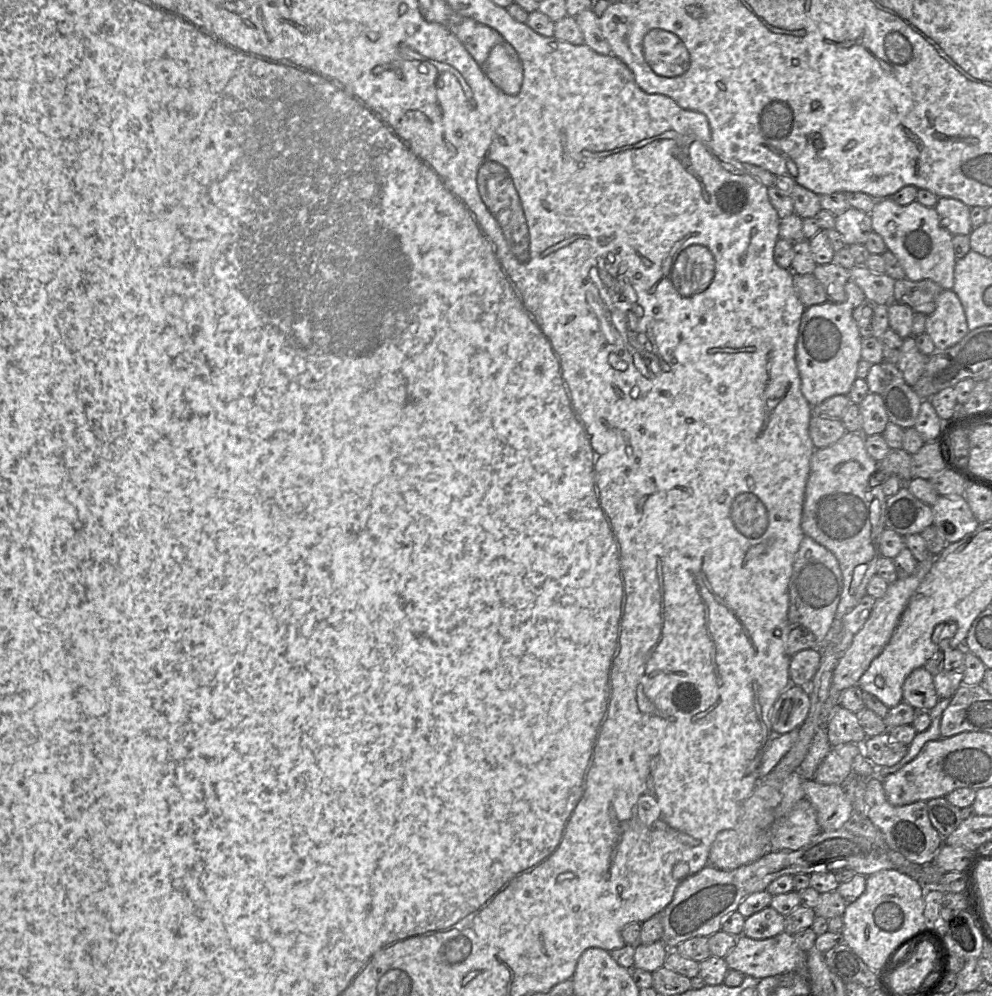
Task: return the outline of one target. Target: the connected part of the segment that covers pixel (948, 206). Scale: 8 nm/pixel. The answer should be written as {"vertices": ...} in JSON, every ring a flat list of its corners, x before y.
{"vertices":[[939,198,934,207,942,226,952,235,969,235,973,229,970,207,954,198]]}

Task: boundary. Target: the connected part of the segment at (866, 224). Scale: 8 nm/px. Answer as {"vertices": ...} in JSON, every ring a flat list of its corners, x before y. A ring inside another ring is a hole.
{"vertices":[[850,207,835,217,835,230,842,235,845,246,864,244,873,232,871,216]]}

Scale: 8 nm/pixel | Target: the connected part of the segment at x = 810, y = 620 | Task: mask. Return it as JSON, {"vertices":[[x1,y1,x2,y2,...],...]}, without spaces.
{"vertices":[[804,536,796,554,789,580,789,623,801,624,815,636,817,647,823,646,841,598,842,572,837,558,809,536]]}

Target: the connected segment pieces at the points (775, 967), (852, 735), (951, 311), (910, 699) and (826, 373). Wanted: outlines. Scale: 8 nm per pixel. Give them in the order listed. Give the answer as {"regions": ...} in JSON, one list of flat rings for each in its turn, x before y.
{"regions":[[[782,932,781,934,764,940,755,940,747,936,737,937,736,945,724,958,729,970,736,970,745,976,764,979,770,976,796,973,808,975,807,952,801,950,795,941,794,935]],[[837,705,826,723,829,743,832,747,845,744,863,744,867,739,857,714]],[[943,290,936,299,935,310,927,316,925,333,936,350,945,350,959,343,969,331,958,296,952,290]],[[919,667,905,679,903,701,915,709,930,711,939,701,934,686,934,676,924,667]],[[849,280,843,302,826,301,806,307,801,317,796,342,796,364,801,378,801,392,813,407,835,395,847,395,857,378,861,358,861,339,853,311,867,301,861,288]]]}

